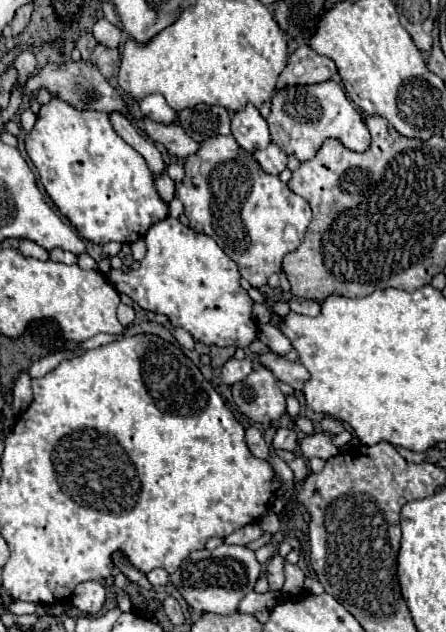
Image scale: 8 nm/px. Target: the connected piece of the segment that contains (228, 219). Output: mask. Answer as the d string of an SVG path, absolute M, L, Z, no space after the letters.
M232 135L210 137L210 141L204 141L200 149L186 159L184 169L186 177L180 183L176 197L184 203L184 215L190 219L190 227L198 233L210 235L220 247L224 247L222 251L238 263L240 275L248 279L252 287L264 287L268 277L282 269L282 257L298 249L302 243L306 227L312 219L308 201L294 195L276 175L262 173L256 159L244 151Z

